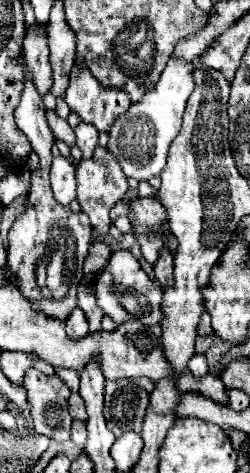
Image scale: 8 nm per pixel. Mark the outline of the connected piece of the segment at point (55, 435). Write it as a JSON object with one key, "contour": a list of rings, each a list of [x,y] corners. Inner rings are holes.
{"contour":[[[28,369],[24,387],[32,405],[32,419],[36,433],[44,433],[54,441],[68,441],[72,417],[68,413],[70,389],[56,377]]]}

